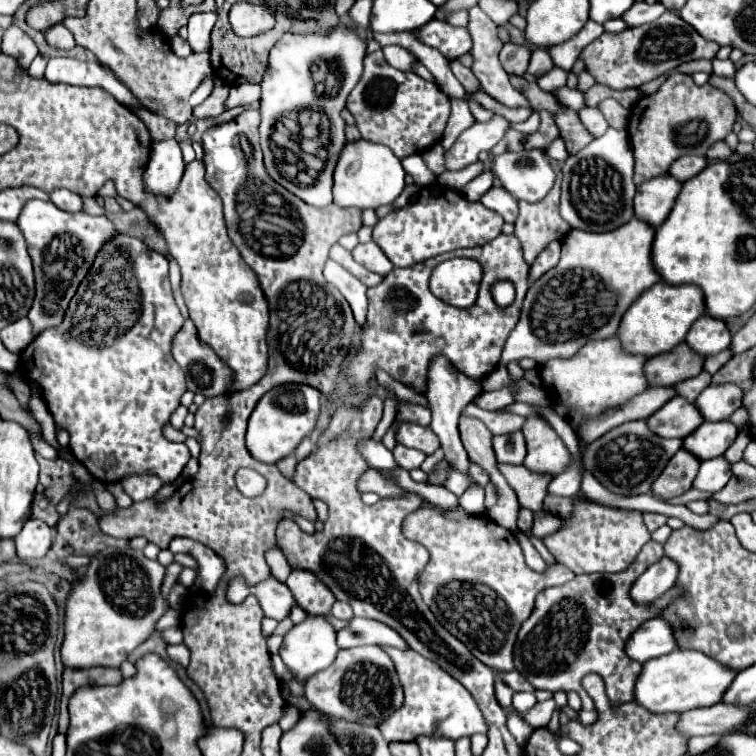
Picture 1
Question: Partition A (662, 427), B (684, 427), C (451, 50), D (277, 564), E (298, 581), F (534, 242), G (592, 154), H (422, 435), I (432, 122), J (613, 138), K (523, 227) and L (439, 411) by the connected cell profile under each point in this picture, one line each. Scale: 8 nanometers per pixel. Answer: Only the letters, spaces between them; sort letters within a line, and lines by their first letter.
A B
C
D
E
F K
G J
H
I
L

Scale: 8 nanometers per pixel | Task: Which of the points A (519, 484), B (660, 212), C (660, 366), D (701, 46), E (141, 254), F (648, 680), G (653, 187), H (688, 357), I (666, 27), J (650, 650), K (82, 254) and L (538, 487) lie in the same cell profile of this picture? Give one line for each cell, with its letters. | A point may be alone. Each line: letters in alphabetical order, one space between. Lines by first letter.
A L
B G
C H
D I
E
F
J
K

